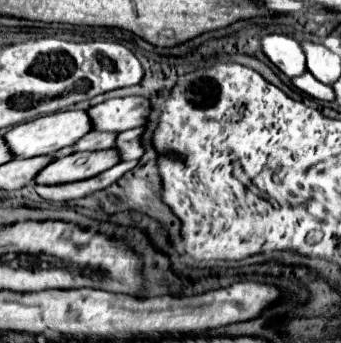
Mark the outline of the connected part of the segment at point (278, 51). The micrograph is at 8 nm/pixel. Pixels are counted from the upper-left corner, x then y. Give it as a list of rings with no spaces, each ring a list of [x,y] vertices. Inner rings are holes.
[[[266,35],[262,37],[262,49],[268,59],[288,77],[298,77],[308,71],[306,55],[302,55],[302,47],[298,41],[286,35]]]

